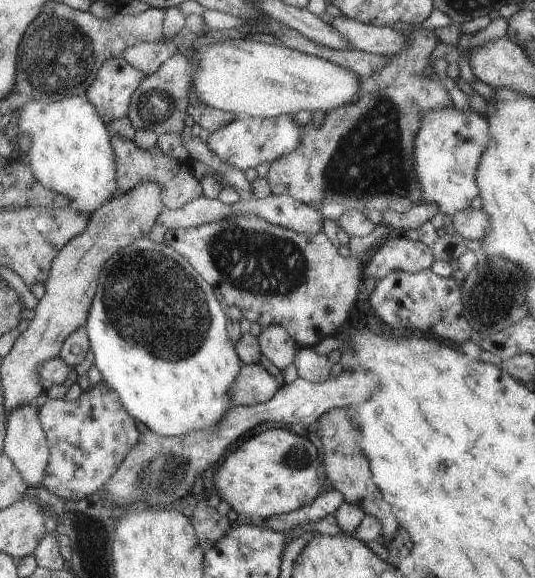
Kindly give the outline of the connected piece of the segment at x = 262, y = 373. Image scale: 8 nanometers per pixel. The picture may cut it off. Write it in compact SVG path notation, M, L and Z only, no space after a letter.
M244 364L231 385L231 405L249 406L268 401L279 388L274 376L261 366Z

